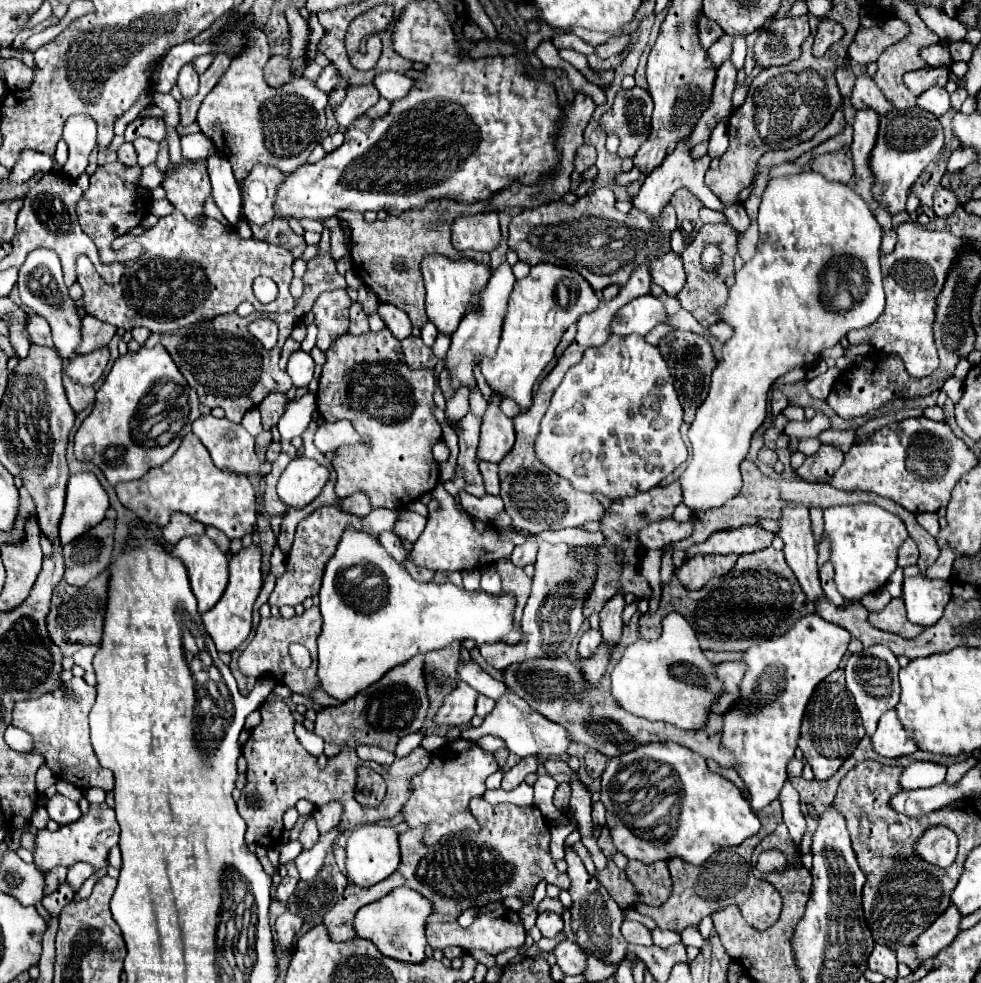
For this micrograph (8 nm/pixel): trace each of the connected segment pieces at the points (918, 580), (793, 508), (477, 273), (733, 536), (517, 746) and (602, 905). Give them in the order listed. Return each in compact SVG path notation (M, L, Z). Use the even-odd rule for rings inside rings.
M922 576L904 580L902 594L908 610L908 620L920 626L932 626L944 614L944 606L950 602L950 582L926 580Z
M788 502L778 522L782 530L776 536L780 536L786 544L784 556L788 566L796 574L808 600L812 602L820 600L824 592L820 588L820 578L818 578L818 564L816 564L818 552L816 552L816 542L810 528L808 508Z
M432 254L422 260L422 274L426 282L426 316L438 328L438 332L446 336L456 332L468 308L476 308L476 292L480 292L490 278L490 270L484 264L476 264L472 260L452 262L440 254Z
M742 526L736 530L724 530L724 532L714 532L706 542L702 544L692 544L686 554L688 558L696 554L750 554L764 550L772 544L774 534L766 532L762 526Z
M506 690L504 696L500 696L494 710L484 718L484 724L480 728L466 728L466 730L462 730L460 736L476 742L486 734L502 738L506 742L508 750L520 758L538 756L538 754L544 758L560 758L566 754L566 748L570 746L568 732L564 728L560 728L560 724L550 722L542 714L534 712L522 698L514 696L510 690Z
M566 844L564 850L566 850L564 858L568 862L568 876L572 880L568 892L570 892L572 900L574 900L572 910L570 910L572 930L574 930L576 938L578 938L578 944L586 954L592 954L592 956L596 956L596 958L600 958L604 962L610 962L610 964L618 964L618 962L624 960L626 944L628 944L624 940L624 936L620 934L620 924L624 920L624 914L620 914L622 908L610 898L606 888L594 876L590 876L586 872L580 856L576 852L572 852L572 846Z

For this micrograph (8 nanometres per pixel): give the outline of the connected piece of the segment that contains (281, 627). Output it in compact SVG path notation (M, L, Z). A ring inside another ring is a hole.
M316 606L304 610L302 616L294 616L290 620L286 618L264 618L260 622L260 626L256 628L256 634L254 638L250 640L250 644L246 646L246 652L242 652L240 660L238 660L238 666L240 666L240 672L248 678L262 678L266 674L274 676L280 684L286 684L288 688L292 688L294 692L298 694L306 694L310 698L314 698L318 704L322 704L322 707L338 706L342 702L330 698L323 690L320 690L320 684L318 684L318 678L316 676L317 670L317 638L322 629L322 614ZM292 642L298 642L302 646L306 646L310 650L312 657L312 665L306 670L300 670L298 666L294 666L292 658L290 658L290 644ZM278 644L282 644L282 656L278 654Z

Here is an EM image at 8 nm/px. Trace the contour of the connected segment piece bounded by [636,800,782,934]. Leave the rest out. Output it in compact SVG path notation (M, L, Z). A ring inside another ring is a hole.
M774 800L770 804L770 822L762 822L762 828L756 834L756 838L748 838L740 846L732 846L732 848L726 848L724 852L712 854L702 866L692 866L692 864L686 864L680 860L670 860L668 868L670 868L670 874L674 880L672 896L660 908L636 906L636 912L646 914L652 920L656 920L660 930L672 930L672 932L680 934L682 930L686 930L690 926L698 928L698 924L704 916L710 916L716 910L734 904L740 908L740 912L744 914L744 920L750 926L754 926L758 930L766 930L768 926L772 926L778 920L780 910L782 910L782 900L780 900L780 894L776 892L776 888L772 888L772 884L758 880L752 874L750 856L752 856L752 850L756 848L756 844L764 836L768 836L778 826L778 822L782 822L782 808L780 808L780 802Z

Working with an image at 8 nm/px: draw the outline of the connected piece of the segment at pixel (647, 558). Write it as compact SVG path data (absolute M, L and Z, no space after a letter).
M646 550L644 558L640 563L640 573L647 579L652 587L652 595L649 599L649 612L654 613L658 610L659 600L662 589L662 582L660 580L660 568L662 550Z

